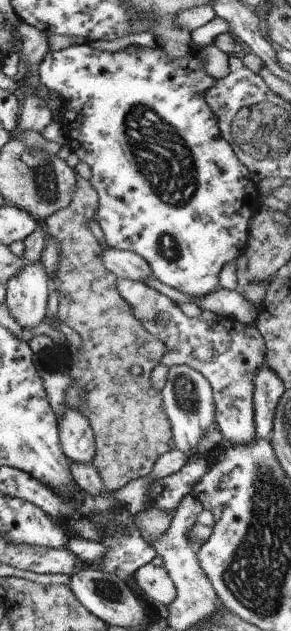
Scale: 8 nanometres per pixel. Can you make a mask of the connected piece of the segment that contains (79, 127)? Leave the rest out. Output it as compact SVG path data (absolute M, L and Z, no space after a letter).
M86 42L58 51L47 51L41 62L37 64L40 82L49 91L56 92L58 101L62 103L60 110L63 117L67 118L67 132L69 132L67 139L71 143L74 153L79 161L87 164L90 168L91 176L88 181L98 196L95 220L99 223L107 246L121 251L136 252L149 265L155 279L192 299L203 298L219 288L218 272L226 262L234 260L246 250L249 219L261 206L259 179L239 162L229 144L223 140L216 118L203 100L202 92L204 89L211 88L216 79L205 73L202 60L203 57L200 59L199 52L196 51L189 51L182 57L179 55L168 57L161 46L151 48L127 45L117 52L107 52L91 48Z

